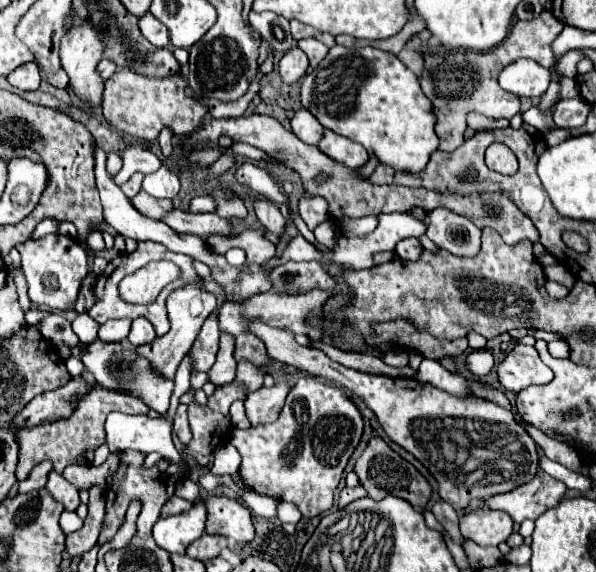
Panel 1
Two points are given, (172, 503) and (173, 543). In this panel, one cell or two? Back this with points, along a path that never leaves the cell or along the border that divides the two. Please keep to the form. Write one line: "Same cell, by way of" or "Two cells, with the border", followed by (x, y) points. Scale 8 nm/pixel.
Two cells, with the border (160, 517), (170, 518), (171, 516), (178, 516), (179, 514), (183, 514), (183, 512), (191, 510), (191, 508), (193, 508), (194, 506), (194, 503)

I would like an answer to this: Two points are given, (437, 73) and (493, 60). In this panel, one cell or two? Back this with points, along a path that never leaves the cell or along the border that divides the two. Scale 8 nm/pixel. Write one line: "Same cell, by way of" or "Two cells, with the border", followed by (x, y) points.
Same cell, by way of (465, 71)

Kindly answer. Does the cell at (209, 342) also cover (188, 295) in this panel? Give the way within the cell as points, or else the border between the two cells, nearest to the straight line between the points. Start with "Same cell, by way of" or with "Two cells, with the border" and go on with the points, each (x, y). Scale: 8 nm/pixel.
Two cells, with the border (188, 355), (205, 320), (216, 311)

